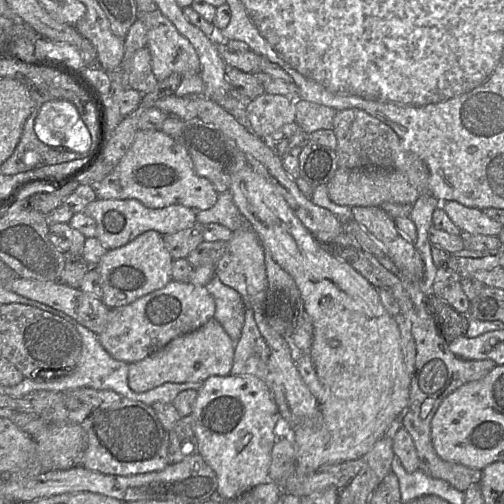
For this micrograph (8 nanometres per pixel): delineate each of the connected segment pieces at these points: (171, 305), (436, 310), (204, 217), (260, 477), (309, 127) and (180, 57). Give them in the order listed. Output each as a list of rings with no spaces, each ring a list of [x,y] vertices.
[[[171,280],[163,288],[147,294],[133,303],[111,309],[106,328],[98,335],[102,347],[116,360],[129,365],[145,359],[165,347],[170,341],[181,335],[197,330],[215,315],[215,300],[206,286],[197,286],[190,282]]]
[[[431,292],[426,295],[425,305],[447,343],[466,334],[469,326],[467,315],[458,313],[448,303]]]
[[[230,191],[219,193],[217,201],[212,208],[194,211],[196,212],[197,222],[203,225],[217,223],[232,231],[250,226],[250,223],[242,216],[235,205]]]
[[[211,376],[199,390],[191,415],[199,453],[215,471],[223,500],[235,499],[269,480],[280,412],[265,382],[255,376]]]
[[[301,98],[294,100],[295,122],[300,130],[307,135],[320,129],[332,129],[334,127],[334,118],[336,110],[328,106],[303,100]]]
[[[160,10],[138,12],[138,18],[144,22],[146,27],[146,46],[151,56],[152,72],[158,81],[167,78],[172,73],[182,76],[200,74],[200,61],[193,45],[179,33],[173,23]]]

